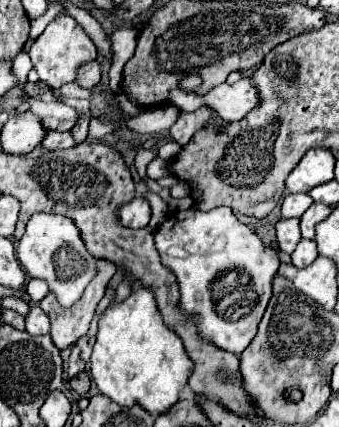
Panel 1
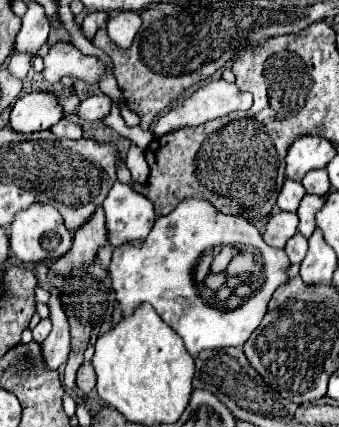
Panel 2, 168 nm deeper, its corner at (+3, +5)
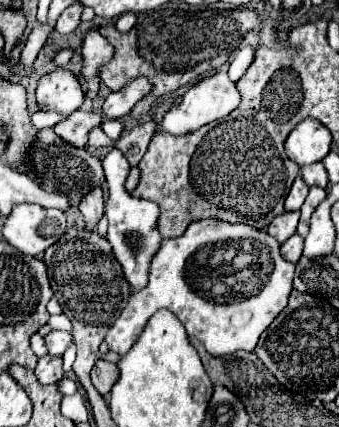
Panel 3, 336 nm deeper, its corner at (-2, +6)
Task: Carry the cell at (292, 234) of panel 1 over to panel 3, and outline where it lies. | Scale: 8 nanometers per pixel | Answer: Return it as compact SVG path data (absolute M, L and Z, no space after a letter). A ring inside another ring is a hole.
M283 212L281 216L273 218L273 222L269 224L267 232L279 242L283 244L287 238L291 238L297 230L297 222L299 222L299 212Z

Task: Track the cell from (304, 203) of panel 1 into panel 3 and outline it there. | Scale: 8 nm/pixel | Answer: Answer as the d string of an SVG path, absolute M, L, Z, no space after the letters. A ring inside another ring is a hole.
M297 176L289 196L285 198L285 210L299 210L301 204L305 202L305 198L307 198L307 190L309 188L305 188L305 182L301 180L301 176Z

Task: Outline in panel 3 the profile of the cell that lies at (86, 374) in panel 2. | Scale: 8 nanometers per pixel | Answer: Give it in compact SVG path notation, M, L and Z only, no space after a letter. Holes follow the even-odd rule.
M97 360L97 364L93 366L91 370L91 380L93 380L93 386L97 388L99 394L107 396L113 388L113 384L117 382L117 376L119 376L119 370L115 364L111 362L105 362L105 360Z

